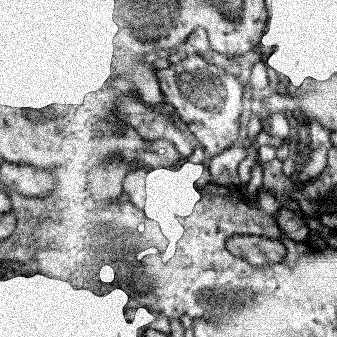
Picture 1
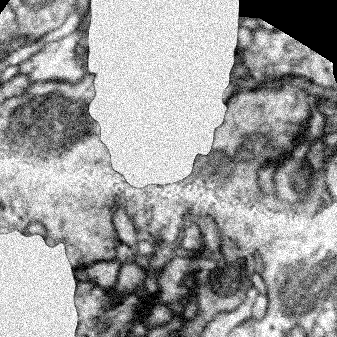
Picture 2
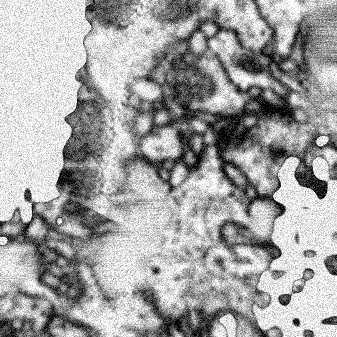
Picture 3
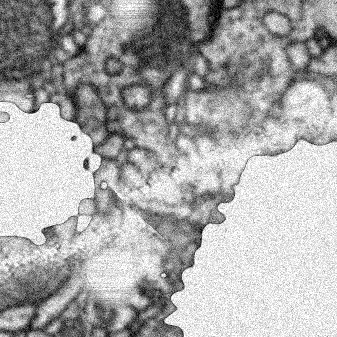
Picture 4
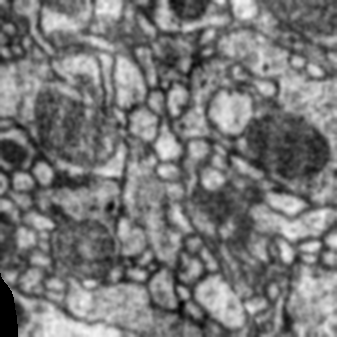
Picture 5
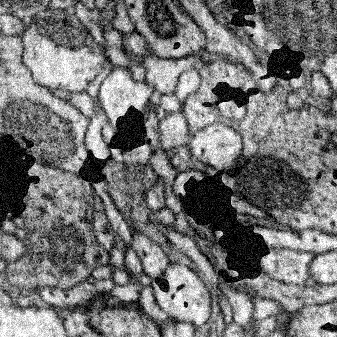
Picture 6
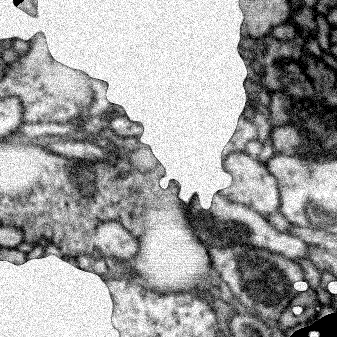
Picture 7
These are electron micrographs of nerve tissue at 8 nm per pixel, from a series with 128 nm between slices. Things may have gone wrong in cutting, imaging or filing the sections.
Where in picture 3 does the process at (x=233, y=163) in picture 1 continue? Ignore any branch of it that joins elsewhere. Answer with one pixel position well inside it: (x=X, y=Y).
(x=234, y=174)

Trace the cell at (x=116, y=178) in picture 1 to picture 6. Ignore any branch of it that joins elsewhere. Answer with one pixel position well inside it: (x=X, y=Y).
(x=125, y=100)

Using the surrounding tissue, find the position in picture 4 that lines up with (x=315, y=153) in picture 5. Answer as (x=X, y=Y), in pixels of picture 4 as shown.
(x=164, y=11)

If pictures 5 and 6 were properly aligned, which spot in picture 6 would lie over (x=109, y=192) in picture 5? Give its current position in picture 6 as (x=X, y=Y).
(x=83, y=190)

